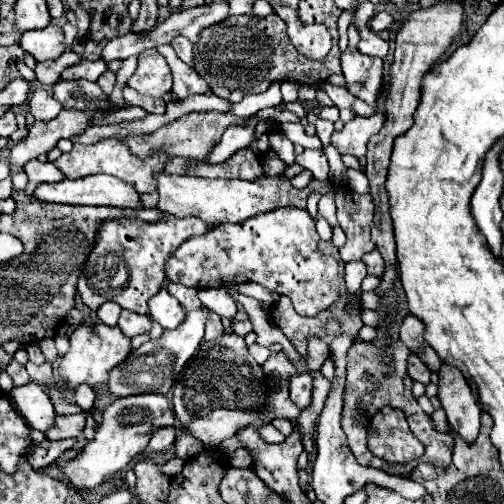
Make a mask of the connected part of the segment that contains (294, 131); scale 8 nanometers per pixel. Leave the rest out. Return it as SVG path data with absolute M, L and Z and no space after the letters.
M282 122L280 124L280 130L294 142L294 144L300 144L302 148L314 148L314 150L322 150L322 142L320 138L314 134L314 136L308 136L304 132L304 126L300 122Z

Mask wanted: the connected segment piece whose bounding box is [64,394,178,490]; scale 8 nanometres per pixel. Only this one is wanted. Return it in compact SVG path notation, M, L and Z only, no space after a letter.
M140 394L140 396L116 398L104 410L104 420L96 428L96 440L88 442L82 454L64 466L66 482L70 482L70 486L78 490L96 488L116 472L124 470L136 456L140 456L148 446L152 430L164 426L178 426L178 420L170 410L170 402L164 394Z

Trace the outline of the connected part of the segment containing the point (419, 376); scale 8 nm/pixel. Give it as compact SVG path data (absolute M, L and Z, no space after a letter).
M410 354L408 356L408 376L416 382L422 382L422 384L430 384L430 370L418 360L418 356Z

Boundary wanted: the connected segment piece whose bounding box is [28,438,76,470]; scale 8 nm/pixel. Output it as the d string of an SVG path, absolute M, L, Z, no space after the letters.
M66 438L66 440L56 440L56 442L42 442L42 444L36 444L32 446L30 450L30 456L28 456L28 462L34 470L42 470L46 468L48 464L56 462L66 450L74 448L76 446L76 438Z

